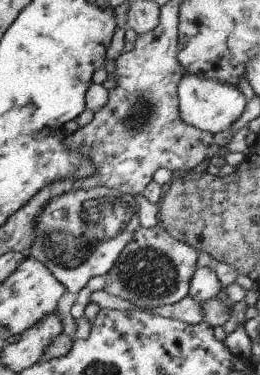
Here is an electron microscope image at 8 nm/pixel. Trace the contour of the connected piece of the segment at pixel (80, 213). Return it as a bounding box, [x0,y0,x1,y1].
[28,187,140,294]

